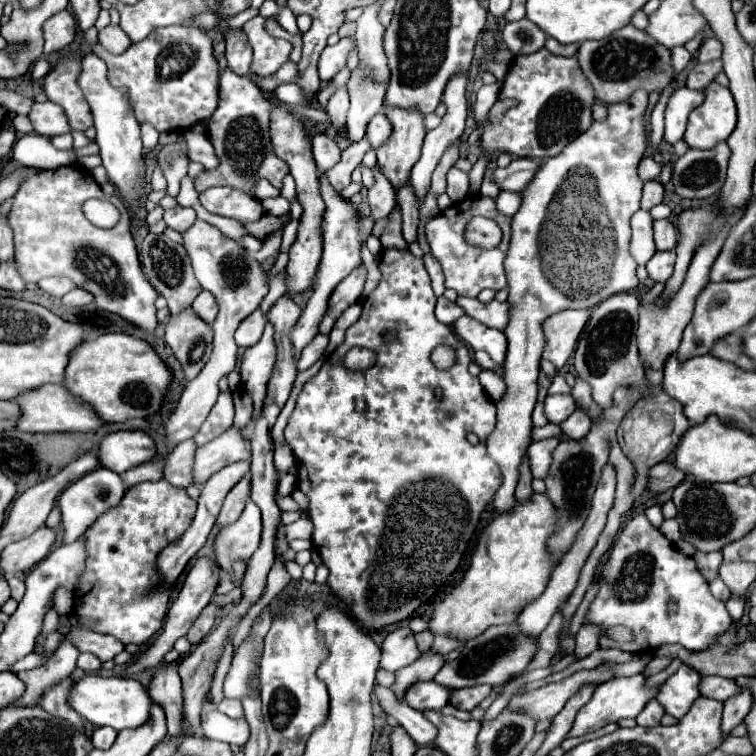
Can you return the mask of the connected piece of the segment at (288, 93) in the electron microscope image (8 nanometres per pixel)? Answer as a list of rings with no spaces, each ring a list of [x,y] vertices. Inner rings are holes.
[[[281,84],[273,90],[273,96],[279,98],[281,102],[287,102],[287,104],[297,104],[297,106],[307,104],[305,98],[303,98],[301,88],[297,84]]]

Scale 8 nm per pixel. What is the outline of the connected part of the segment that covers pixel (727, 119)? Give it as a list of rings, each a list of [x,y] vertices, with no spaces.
[[[711,82],[705,88],[705,100],[689,114],[683,140],[689,148],[713,148],[723,142],[737,124],[737,110],[729,88]]]

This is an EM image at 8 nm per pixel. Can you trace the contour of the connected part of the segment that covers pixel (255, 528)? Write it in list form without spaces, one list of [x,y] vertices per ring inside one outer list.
[[[247,502],[243,514],[231,526],[223,526],[215,536],[215,560],[233,576],[235,560],[249,560],[261,542],[261,514],[253,502]]]

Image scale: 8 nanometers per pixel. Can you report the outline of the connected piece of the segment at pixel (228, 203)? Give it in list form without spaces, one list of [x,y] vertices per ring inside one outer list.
[[[209,188],[199,196],[205,210],[211,214],[235,218],[239,222],[257,222],[263,214],[261,202],[235,188]]]

